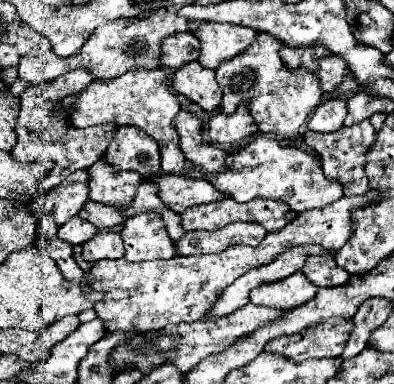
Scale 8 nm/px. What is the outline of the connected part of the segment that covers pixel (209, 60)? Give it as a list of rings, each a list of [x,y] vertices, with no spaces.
[[[202,23],[194,33],[202,45],[198,61],[206,69],[218,69],[224,61],[244,53],[258,37],[254,29],[230,23]]]

